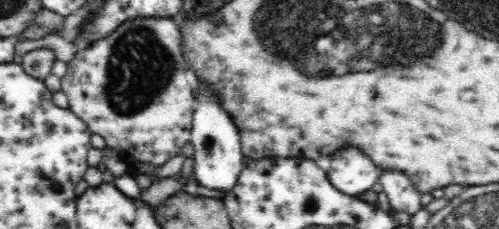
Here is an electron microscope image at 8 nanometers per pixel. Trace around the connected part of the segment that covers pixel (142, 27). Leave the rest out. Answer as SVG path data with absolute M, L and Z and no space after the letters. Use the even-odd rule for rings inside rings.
M158 16L126 20L106 38L78 51L67 63L66 75L61 78L61 92L68 97L69 110L87 124L91 133L104 138L105 147L116 149L122 160L130 165L146 162L162 166L191 141L192 113L197 100L192 77L186 70L180 32L177 19Z

